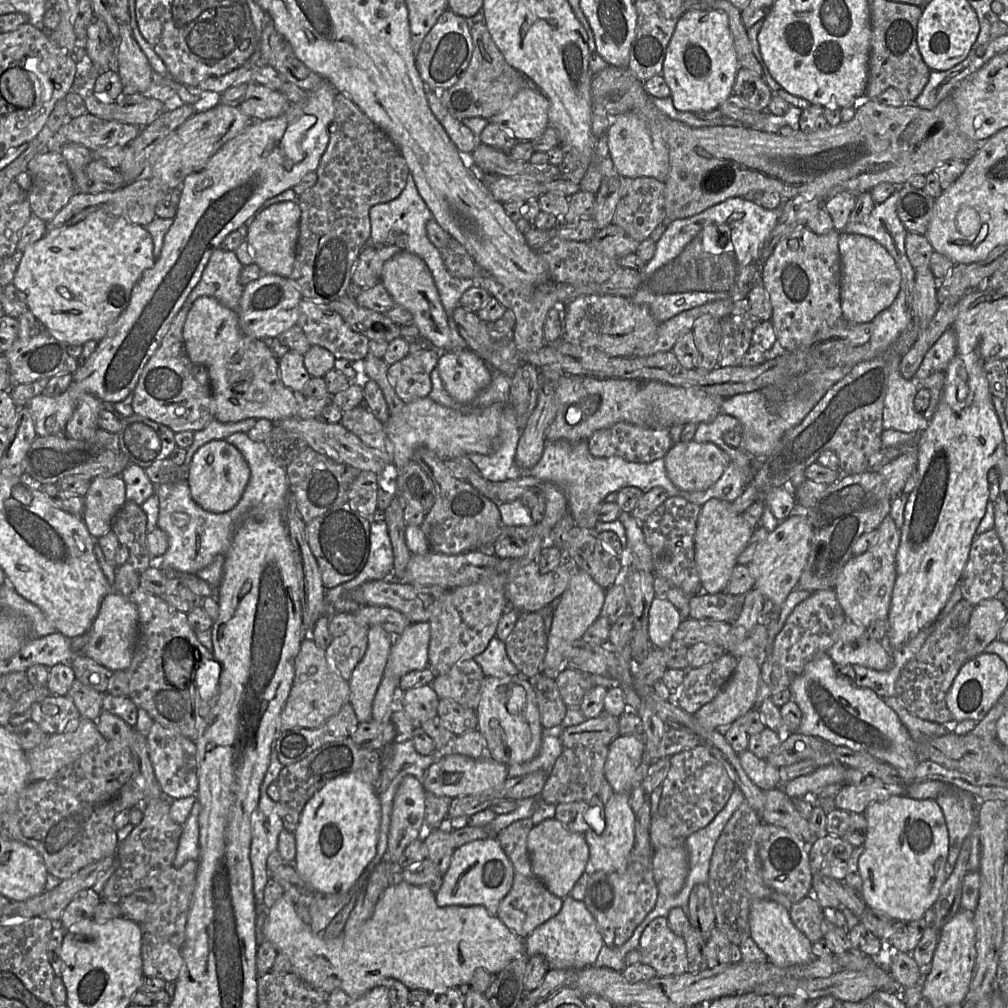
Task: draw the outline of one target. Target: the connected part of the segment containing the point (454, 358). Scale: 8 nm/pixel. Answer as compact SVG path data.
M469 348L443 353L438 370L447 393L461 404L472 404L492 380L491 367Z

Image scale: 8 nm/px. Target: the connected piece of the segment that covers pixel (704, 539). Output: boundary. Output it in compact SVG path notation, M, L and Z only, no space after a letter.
M712 498L701 507L694 541L694 557L704 592L725 592L737 565L737 558L747 546L754 530L743 514L737 514L732 510L729 502Z

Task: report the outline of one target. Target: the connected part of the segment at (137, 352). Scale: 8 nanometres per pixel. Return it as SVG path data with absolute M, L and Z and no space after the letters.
M324 80L319 86L317 86L314 90L309 92L308 97L305 100L297 103L290 103L287 110L278 117L266 120L251 121L242 132L240 132L237 136L235 136L228 142L226 142L213 156L211 156L201 170L193 172L185 177L185 179L181 184L182 194L180 201L176 206L176 215L173 219L173 224L170 226L169 230L164 236L161 254L155 260L153 266L146 269L142 273L140 279L134 285L126 308L119 315L116 321L108 326L105 336L100 341L98 341L97 347L95 351L91 354L89 359L83 365L80 365L77 368L77 370L73 373L72 382L70 383L69 387L64 393L53 397L41 393L33 397L27 403L26 406L29 408L31 412L37 436L51 436L51 435L64 434L66 424L71 418L77 406L79 398L83 394L91 394L97 397L102 402L108 402L114 404L122 402L130 393L134 391L145 365L160 347L161 342L165 334L167 333L172 320L179 312L179 310L182 308L185 300L189 296L192 289L199 282L203 270L205 269L208 263L211 253L216 248L219 248L220 244L228 234L230 234L233 231L236 231L243 225L247 225L254 218L254 216L262 210L262 205L268 199L279 195L288 189L292 189L309 172L316 172L320 164L321 158L324 152L326 151L329 143L329 127L334 118L334 113L335 113L334 97L336 92L337 91L335 90L335 88L328 81Z

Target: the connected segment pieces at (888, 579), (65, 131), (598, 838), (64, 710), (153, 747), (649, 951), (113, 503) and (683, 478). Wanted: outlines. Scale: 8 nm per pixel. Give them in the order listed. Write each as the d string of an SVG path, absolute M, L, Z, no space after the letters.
M887 515L877 528L877 536L869 549L862 555L853 556L843 567L834 590L847 620L869 627L874 621L887 618L896 581L896 554L900 540L900 528Z
M86 113L68 119L48 141L47 151L60 151L68 143L80 144L95 150L101 146L128 146L142 127L105 120Z
M613 793L604 804L605 827L601 833L589 829L584 838L589 848L588 865L594 871L623 872L634 846L635 813L629 804L629 793Z
M50 694L44 700L33 703L31 706L30 720L48 735L67 731L80 718L82 716L79 710L68 695Z
M154 721L147 736L147 745L155 777L165 797L175 800L196 795L199 783L195 742Z
M667 917L655 918L648 924L640 937L638 949L641 963L651 966L657 977L687 972L685 940L670 929Z
M121 476L96 477L84 496L83 521L94 539L111 530L112 519L126 501Z
M693 440L674 444L664 460L670 481L688 492L707 490L730 463L729 456L717 445Z

